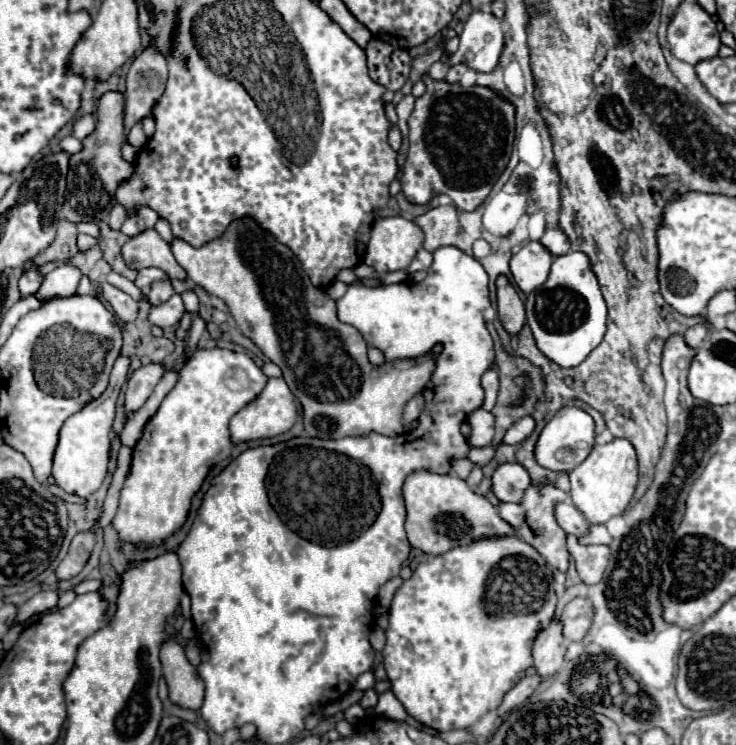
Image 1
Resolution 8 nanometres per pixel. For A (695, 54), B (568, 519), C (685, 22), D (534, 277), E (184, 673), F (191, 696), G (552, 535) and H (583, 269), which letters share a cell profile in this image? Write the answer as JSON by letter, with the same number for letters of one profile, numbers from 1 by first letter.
{"A":1,"B":2,"C":1,"D":3,"E":4,"F":4,"G":5,"H":6}

